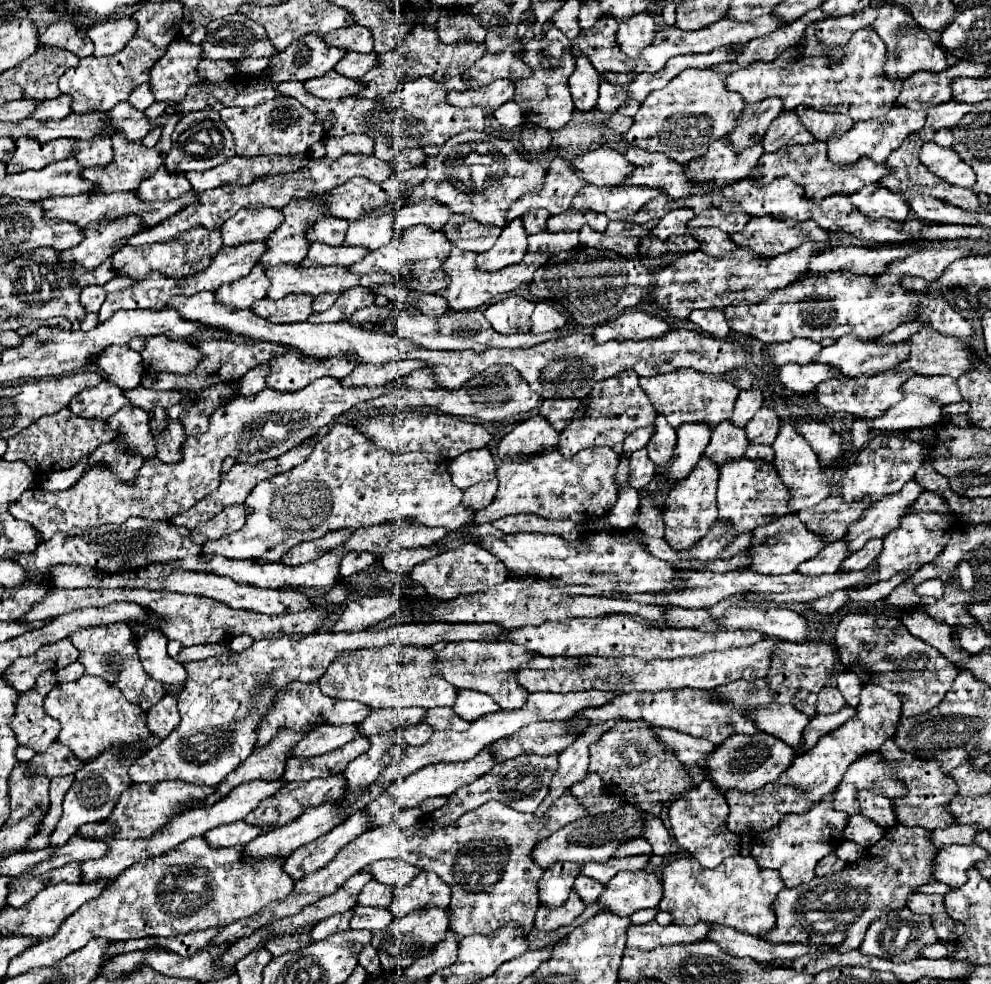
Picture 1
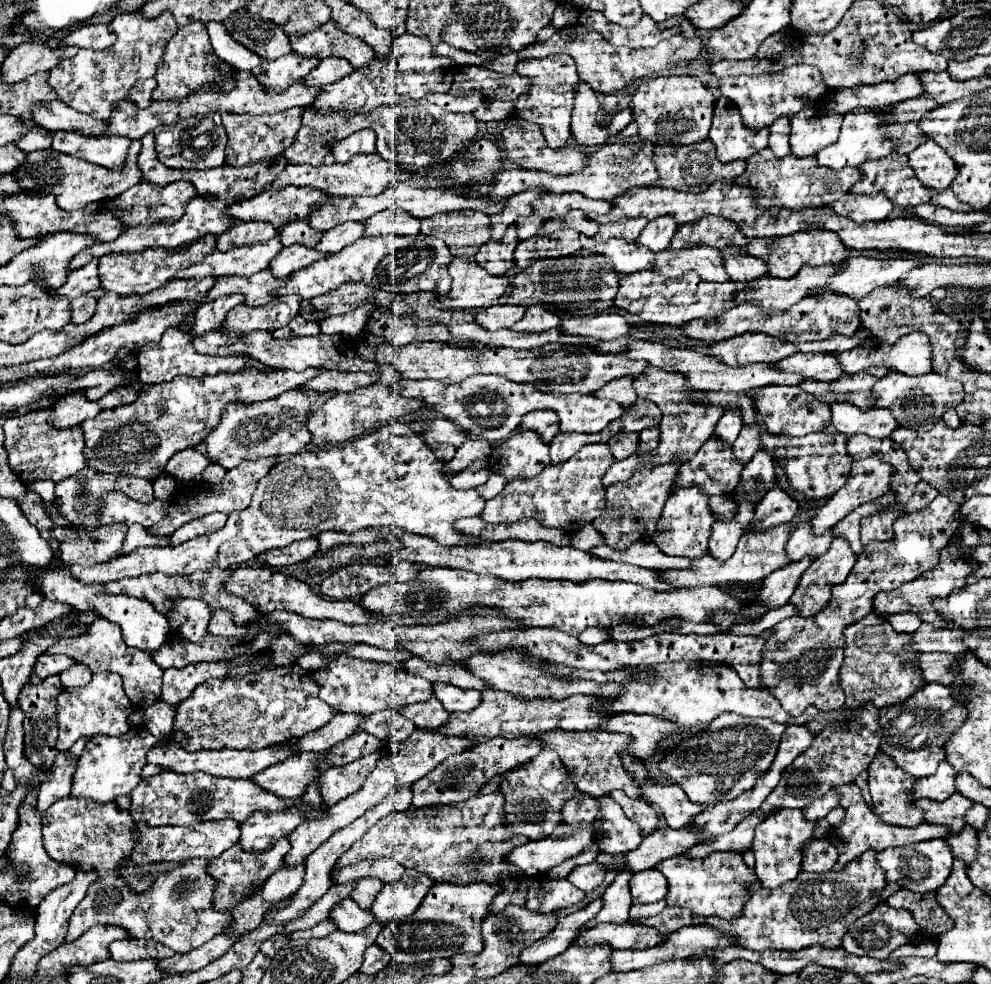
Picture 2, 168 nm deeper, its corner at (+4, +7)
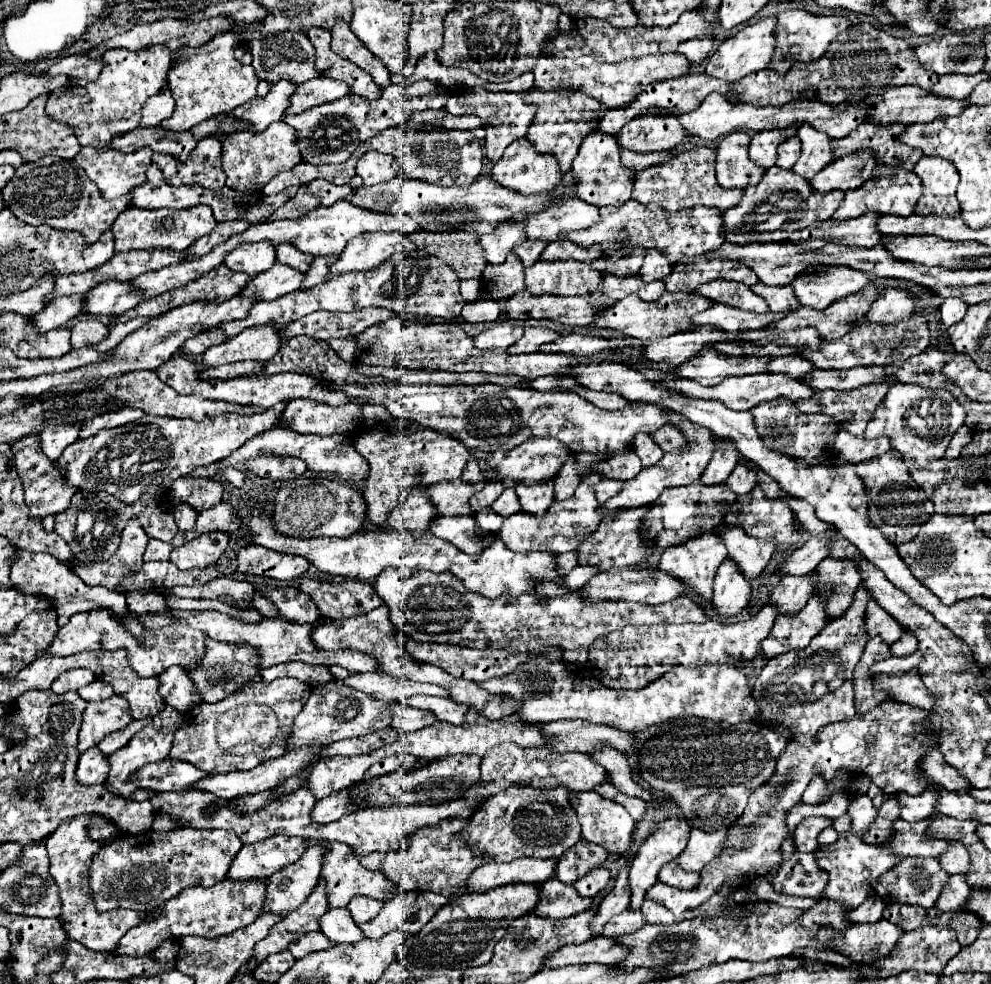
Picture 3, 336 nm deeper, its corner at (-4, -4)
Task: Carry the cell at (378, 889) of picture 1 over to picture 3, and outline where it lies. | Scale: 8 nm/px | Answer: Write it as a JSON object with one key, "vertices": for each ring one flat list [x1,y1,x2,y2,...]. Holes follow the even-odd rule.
{"vertices":[[355,896,351,902,349,902,349,912,351,912,351,918,361,924,361,922,369,922,373,920,379,910,381,910,383,902,381,900,373,900,373,898,367,898,367,896]]}

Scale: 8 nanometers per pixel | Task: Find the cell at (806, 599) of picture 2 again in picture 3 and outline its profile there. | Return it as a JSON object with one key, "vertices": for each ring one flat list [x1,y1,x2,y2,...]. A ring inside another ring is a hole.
{"vertices":[[813,596,805,608,801,608,801,612,797,612,795,616,779,616,769,632,769,636,761,642,761,652,765,658,775,658,781,656,785,652,791,650,803,650,807,648,807,644,813,640,813,636,817,636,827,624,827,614,823,612,823,600,819,600,819,596]]}

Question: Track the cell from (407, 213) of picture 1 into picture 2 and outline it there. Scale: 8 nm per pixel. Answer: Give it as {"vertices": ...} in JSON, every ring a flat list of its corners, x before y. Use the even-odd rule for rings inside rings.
{"vertices":[[385,209,381,213,375,213,375,217,369,217,365,225,365,237,377,237,387,233,415,235,421,229,421,219,413,217,403,209]]}

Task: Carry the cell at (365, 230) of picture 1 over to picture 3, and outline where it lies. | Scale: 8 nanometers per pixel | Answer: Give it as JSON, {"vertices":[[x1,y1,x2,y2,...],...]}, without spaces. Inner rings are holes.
{"vertices":[[321,256,321,258,313,258,311,262,311,268,305,272,305,280,303,284,299,286,299,290,307,290,307,288,313,288,321,282,325,282,327,278,327,272,331,268,331,264,337,260,337,256]]}

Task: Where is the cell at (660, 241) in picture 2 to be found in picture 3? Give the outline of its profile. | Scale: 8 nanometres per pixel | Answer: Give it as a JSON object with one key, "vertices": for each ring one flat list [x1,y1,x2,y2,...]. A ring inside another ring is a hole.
{"vertices":[[647,252,645,262,639,270,639,276,643,282,653,282,653,280,663,280,671,274,673,266,667,260,667,256,663,256,661,252]]}

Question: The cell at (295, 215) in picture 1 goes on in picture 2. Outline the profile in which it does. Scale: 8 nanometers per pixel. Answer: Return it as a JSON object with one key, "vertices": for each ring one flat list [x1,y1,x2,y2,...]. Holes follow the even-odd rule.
{"vertices":[[276,235,265,243,229,249,227,253,214,249,199,265,191,265,191,269,183,269,177,277,207,277,207,275,253,275,261,269,267,269,269,263,283,251,280,236]]}

